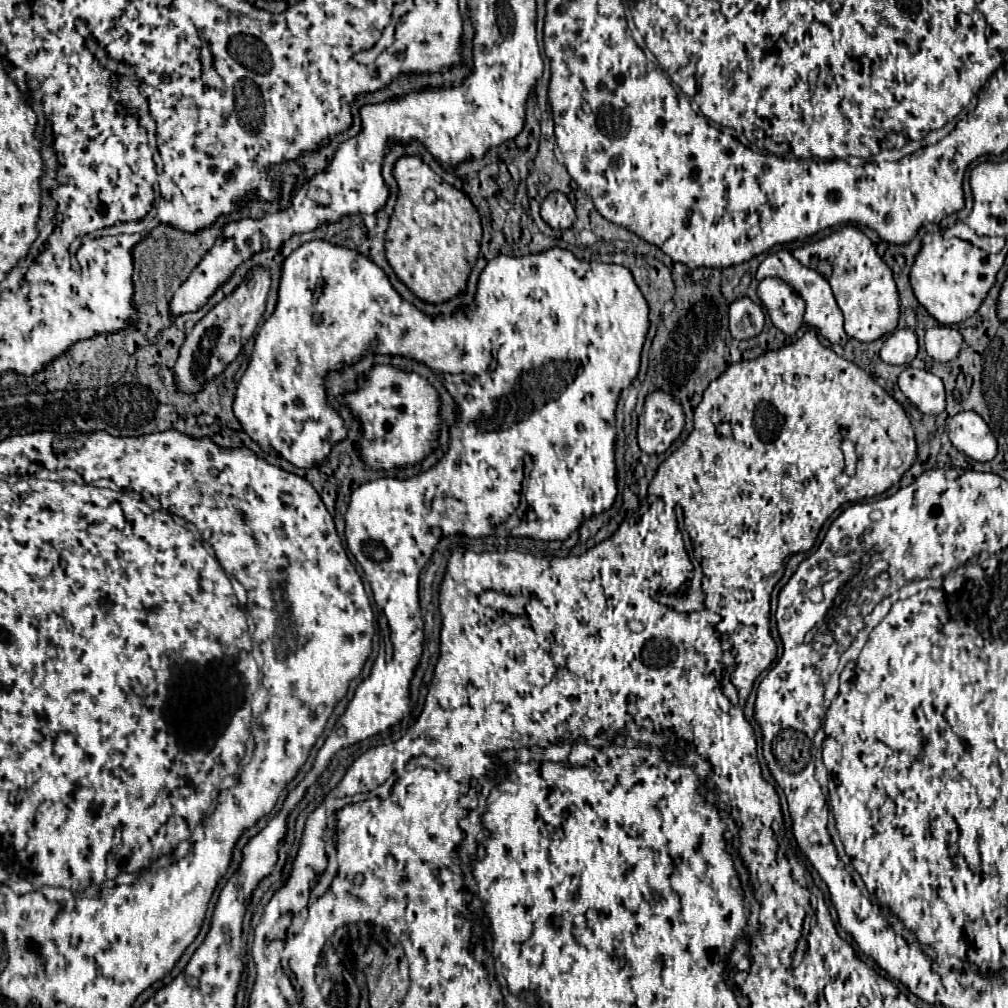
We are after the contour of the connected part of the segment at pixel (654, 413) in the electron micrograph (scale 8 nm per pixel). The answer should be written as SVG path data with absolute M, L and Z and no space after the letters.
M653 392L645 398L645 410L639 418L639 448L647 454L663 454L679 438L685 414L671 394Z

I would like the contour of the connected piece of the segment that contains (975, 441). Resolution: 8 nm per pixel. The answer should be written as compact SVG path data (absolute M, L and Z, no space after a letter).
M959 412L949 422L951 444L977 462L993 460L997 454L997 440L985 420L977 412Z

